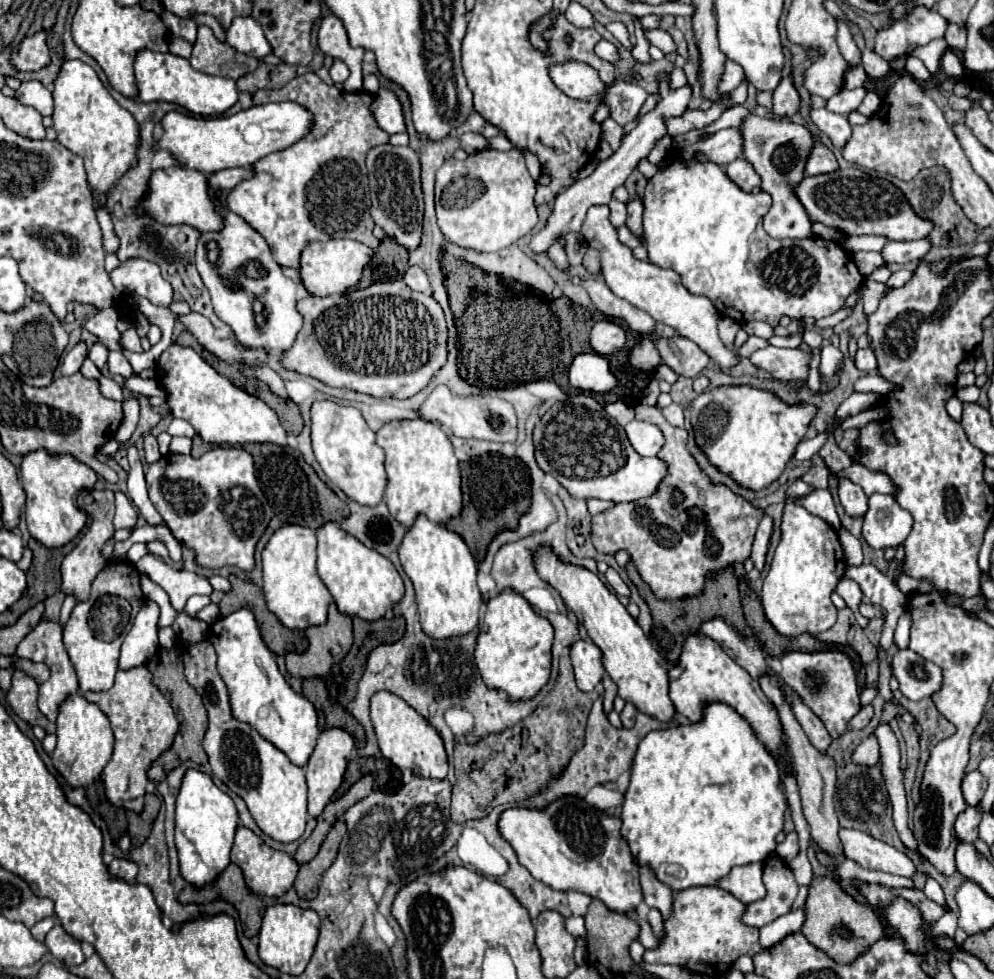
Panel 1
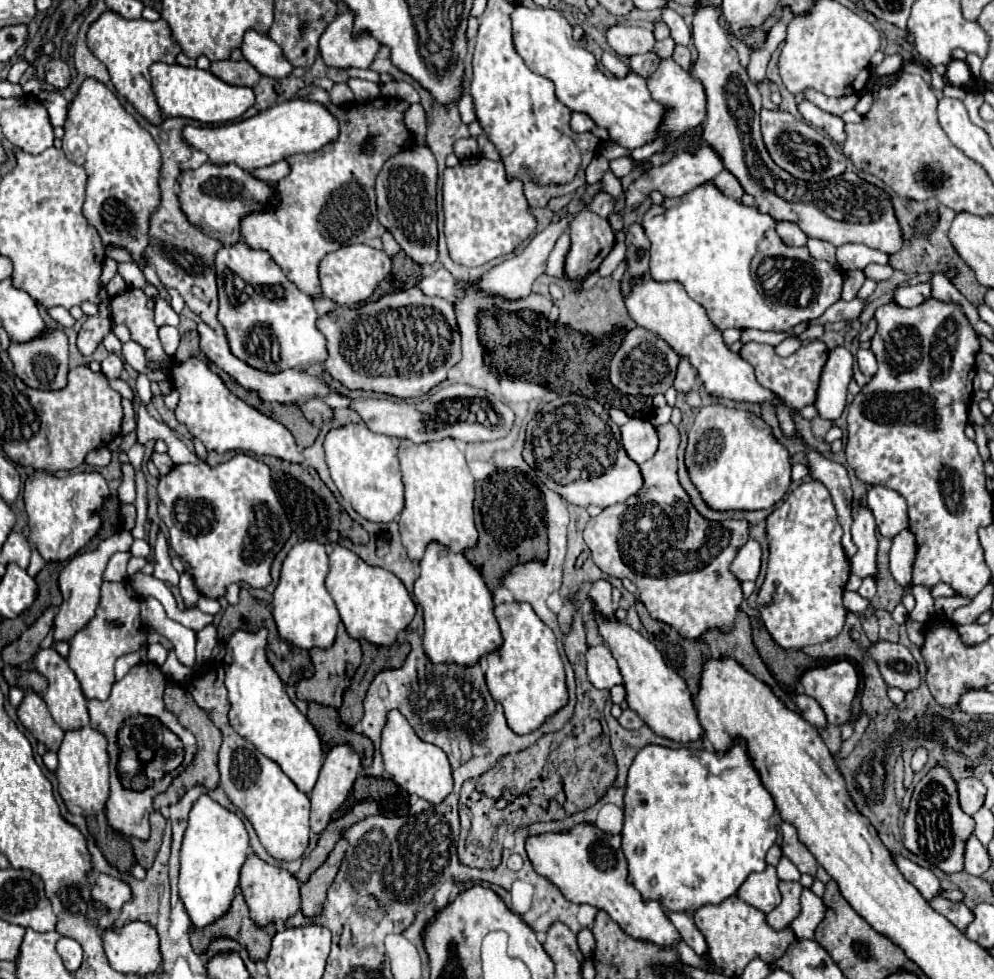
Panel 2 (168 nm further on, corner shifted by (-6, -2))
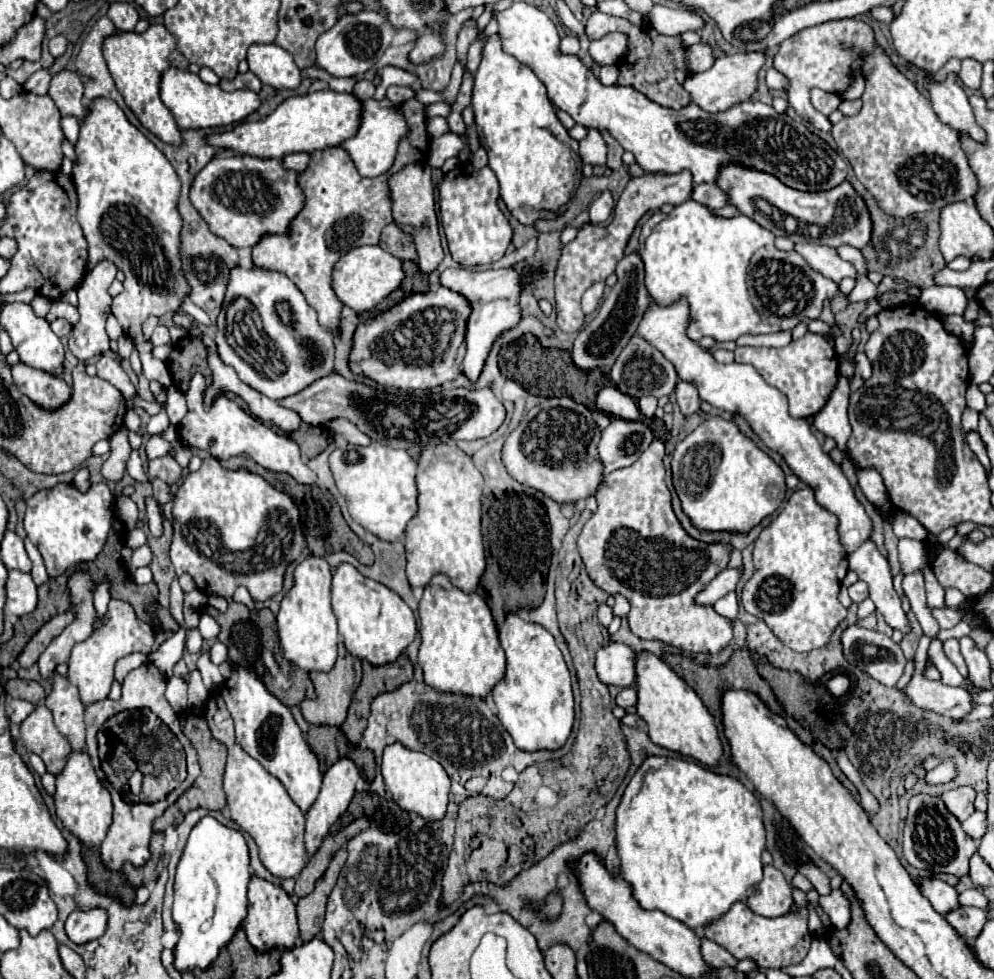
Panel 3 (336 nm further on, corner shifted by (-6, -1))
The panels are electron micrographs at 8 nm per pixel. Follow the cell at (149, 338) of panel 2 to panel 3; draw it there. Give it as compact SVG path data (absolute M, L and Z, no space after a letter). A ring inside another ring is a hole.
M98 98L98 102L92 102L90 114L86 116L86 122L80 126L80 138L76 144L78 164L72 172L72 182L76 186L78 194L78 222L84 230L84 238L88 242L88 262L86 262L86 274L100 262L110 260L116 264L118 270L124 272L124 290L118 294L112 302L112 314L122 324L124 332L130 338L136 338L138 352L144 366L144 376L148 380L158 380L160 384L168 386L168 404L166 414L170 418L170 424L178 426L178 422L186 416L186 402L184 394L174 388L168 366L164 366L162 360L156 360L152 356L150 342L144 342L142 336L142 324L150 316L164 316L168 312L178 312L184 298L190 296L190 284L182 274L182 256L180 256L180 230L182 230L182 218L178 212L178 198L180 198L180 180L172 164L166 160L166 156L138 130L134 128L126 114L118 108L116 102L110 102L108 98Z

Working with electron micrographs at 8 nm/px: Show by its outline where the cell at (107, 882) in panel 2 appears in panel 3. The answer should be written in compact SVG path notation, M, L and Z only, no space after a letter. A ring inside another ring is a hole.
M92 908L88 912L74 910L68 916L68 920L64 924L64 930L66 930L66 936L74 944L86 944L92 938L100 938L104 934L106 922L108 922L108 916L100 908Z

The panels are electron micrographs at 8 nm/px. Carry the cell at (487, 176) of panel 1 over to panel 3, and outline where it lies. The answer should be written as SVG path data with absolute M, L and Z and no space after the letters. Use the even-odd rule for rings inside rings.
M486 166L482 170L444 178L438 188L440 218L452 258L462 266L480 266L500 260L512 240L512 228L498 204L498 180Z

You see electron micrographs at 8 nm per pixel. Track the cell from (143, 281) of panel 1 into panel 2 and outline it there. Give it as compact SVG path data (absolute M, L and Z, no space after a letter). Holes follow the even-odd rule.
M164 297L156 299L154 311L156 311L156 325L158 327L162 327L162 325L174 325L176 327L180 323L180 315L172 309L170 301L164 299Z

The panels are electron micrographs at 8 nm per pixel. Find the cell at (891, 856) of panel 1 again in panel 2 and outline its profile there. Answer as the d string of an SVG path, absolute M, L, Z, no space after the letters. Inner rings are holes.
M898 853L892 855L898 871L922 893L922 897L926 901L930 901L932 897L936 897L940 893L940 883L938 883L938 877L930 871L930 869L924 869L920 865L916 865L914 861L910 861L908 857L902 857Z

